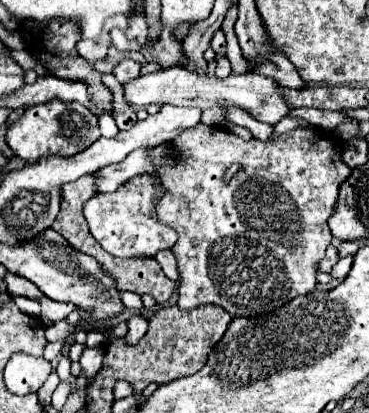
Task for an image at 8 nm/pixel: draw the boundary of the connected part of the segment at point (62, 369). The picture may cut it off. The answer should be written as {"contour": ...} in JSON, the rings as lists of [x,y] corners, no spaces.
{"contour":[[[61,356],[59,364],[57,364],[57,374],[59,374],[59,378],[61,378],[61,380],[71,380],[71,382],[73,382],[71,390],[75,390],[75,378],[71,376],[71,372],[69,372],[69,366],[71,366],[71,360],[69,360],[67,356]]]}

